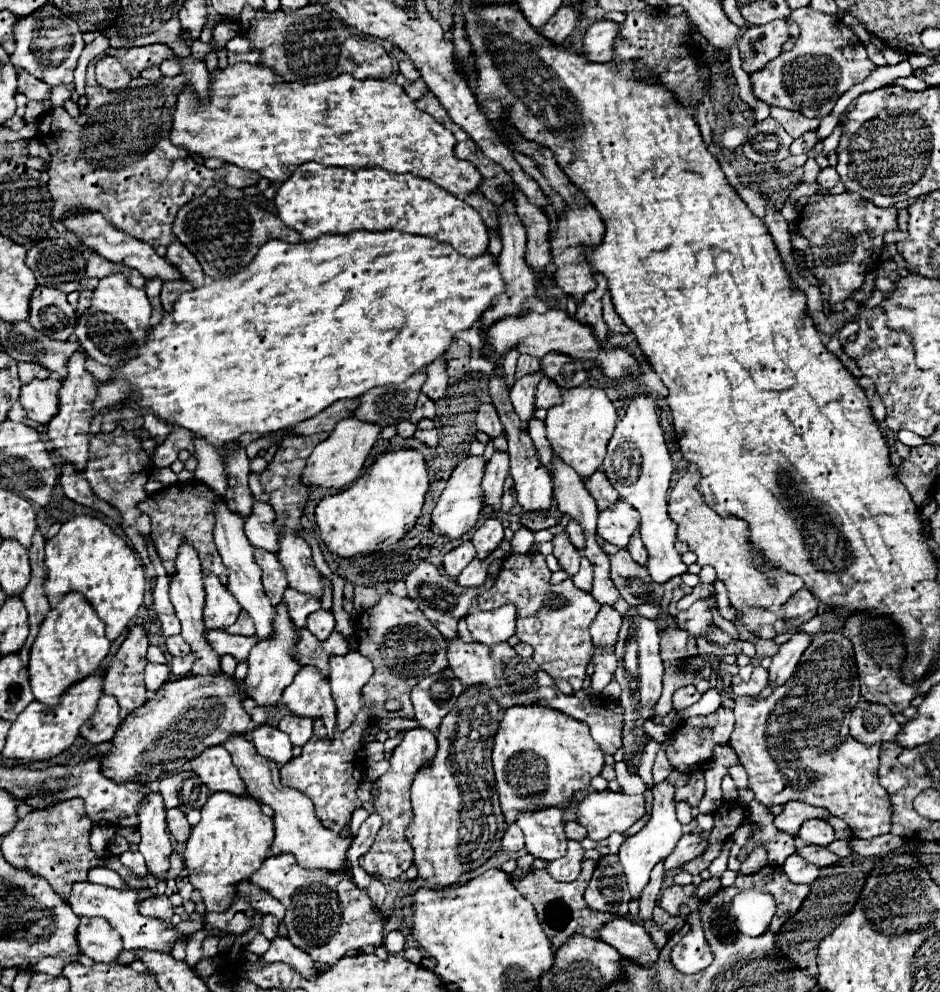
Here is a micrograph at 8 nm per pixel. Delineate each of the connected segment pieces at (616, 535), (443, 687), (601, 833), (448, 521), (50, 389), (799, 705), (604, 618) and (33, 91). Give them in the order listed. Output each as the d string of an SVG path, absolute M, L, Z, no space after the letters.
M617 500L611 508L599 512L597 534L609 544L625 548L637 526L639 526L639 516L635 508L623 500Z
M445 670L423 678L411 692L411 702L415 708L415 720L435 732L443 716L455 706L457 696L463 692L463 684L453 676L453 670Z
M591 792L577 804L577 822L587 830L591 840L603 840L611 832L625 832L631 828L641 816L645 814L645 800L643 796L627 796L623 792Z
M465 456L455 466L455 470L453 470L451 478L447 480L447 486L433 510L433 524L439 528L441 534L445 534L449 538L461 538L465 532L469 532L475 526L479 512L483 508L481 480L483 480L485 464L487 464L487 460L483 456Z
M35 378L29 384L23 384L19 402L25 408L27 418L31 418L37 424L47 424L57 412L57 388L61 388L61 380L53 378Z
M817 634L811 646L803 652L793 676L783 686L775 688L769 698L735 696L735 730L731 734L729 746L735 750L739 764L745 768L749 776L749 788L755 792L755 798L761 804L775 806L789 800L801 800L811 806L823 806L833 816L843 818L857 838L875 838L891 830L893 806L889 794L877 780L881 743L867 746L849 734L849 714L861 694L853 646L847 644L845 660L843 654L841 640L823 638Z
M603 604L597 618L591 624L591 636L593 636L595 646L613 648L617 642L619 626L621 626L621 614L613 606Z
M19 70L17 82L19 82L19 92L23 92L29 100L43 100L49 94L49 86L45 82L29 76L27 72Z

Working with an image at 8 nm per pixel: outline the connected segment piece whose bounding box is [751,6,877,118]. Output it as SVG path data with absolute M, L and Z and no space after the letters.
M807 6L791 10L789 20L799 26L799 38L789 52L779 54L765 68L751 74L753 92L769 106L795 110L807 118L825 118L831 114L835 100L851 86L867 80L877 66L867 58L867 50L855 32L843 22L833 20L833 16Z

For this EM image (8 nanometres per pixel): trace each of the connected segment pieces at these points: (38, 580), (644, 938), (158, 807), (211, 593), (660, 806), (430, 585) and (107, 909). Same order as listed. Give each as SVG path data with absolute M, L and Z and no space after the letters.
M37 528L33 534L33 542L29 548L29 562L31 562L31 580L25 586L25 590L21 592L21 600L29 612L29 636L23 644L23 648L19 650L19 656L23 660L23 664L27 666L29 662L29 648L33 644L33 638L37 634L37 626L41 624L45 612L51 608L49 600L43 592L43 580L45 580L45 566L43 566L43 546L45 546L45 538L41 534L41 530Z
M619 916L599 932L599 940L611 944L621 956L629 956L629 960L635 960L645 968L651 968L659 956L659 950L647 930L641 924Z
M149 792L149 796L145 796L137 806L137 818L137 830L141 834L139 852L143 854L149 872L153 872L157 880L165 880L173 846L165 824L165 804L161 794Z
M205 574L203 586L205 586L205 608L203 608L205 626L221 630L225 626L231 626L241 610L235 596L221 584L217 576L211 574Z
M661 782L661 784L653 786L655 802L653 802L651 820L649 820L637 834L629 836L629 838L623 842L621 850L619 850L619 860L621 860L623 868L625 868L627 888L629 888L633 900L637 900L637 898L641 896L643 888L647 886L649 874L651 874L653 866L655 866L659 860L667 858L667 856L673 852L673 848L675 848L675 844L679 842L679 838L683 836L683 826L681 826L681 822L679 822L677 816L675 816L675 800L673 800L673 794L675 794L675 788L673 788L671 784L667 784L667 782Z
M423 560L417 564L417 568L407 576L405 586L407 586L407 596L419 606L419 610L425 614L425 618L429 622L433 622L433 626L445 636L445 638L455 638L457 636L457 620L469 614L469 608L473 604L473 598L479 596L481 592L485 592L487 588L491 588L495 582L493 576L487 576L485 584L479 588L463 588L459 586L453 578L441 574L441 570L437 566L433 566L431 562Z
M75 882L71 886L71 894L65 898L65 902L71 906L71 910L77 916L103 916L113 926L113 930L119 932L125 950L147 948L147 950L171 952L173 942L181 936L179 932L175 932L171 928L171 924L161 922L157 918L141 916L137 910L137 894L133 890L115 890L115 888L91 884L91 882Z

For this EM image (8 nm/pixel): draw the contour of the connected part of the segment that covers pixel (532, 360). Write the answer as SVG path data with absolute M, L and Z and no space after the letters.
M521 354L519 360L517 360L517 372L515 372L515 376L525 376L529 372L535 372L539 366L541 366L539 358L529 356L529 354Z

